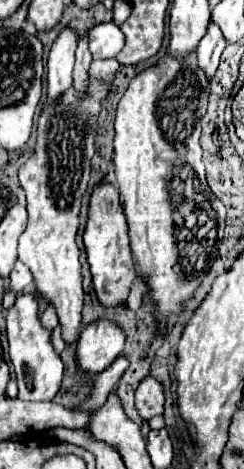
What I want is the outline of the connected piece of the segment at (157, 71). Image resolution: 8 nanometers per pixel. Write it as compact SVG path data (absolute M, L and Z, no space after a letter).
M189 53L183 59L175 59L175 57L163 57L157 65L151 65L149 69L141 71L139 75L135 75L125 91L125 95L119 101L117 107L117 117L115 117L115 155L113 155L113 163L115 163L115 175L117 175L117 183L119 183L119 191L123 195L123 209L125 209L125 217L129 223L129 239L131 239L131 251L133 251L133 259L137 265L137 277L141 281L145 281L151 289L151 299L155 301L155 311L157 317L161 319L161 327L167 327L167 317L171 313L183 311L185 303L195 289L199 287L199 283L203 281L203 277L207 275L209 267L213 265L221 239L223 239L223 229L225 229L225 205L211 193L207 181L205 181L205 167L203 167L203 159L201 159L201 145L199 145L199 135L201 135L201 119L207 113L207 101L209 101L209 79L205 75L205 71L197 65L197 53Z

